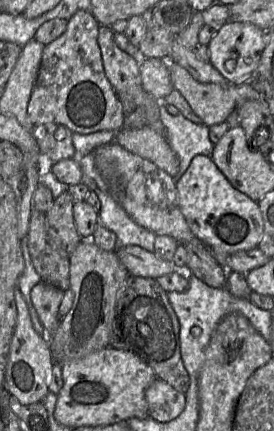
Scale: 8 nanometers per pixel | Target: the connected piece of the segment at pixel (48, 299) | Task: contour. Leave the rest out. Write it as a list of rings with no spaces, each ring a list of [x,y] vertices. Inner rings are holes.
[[[44,281],[36,284],[31,290],[31,300],[38,318],[45,329],[46,339],[57,330],[61,318],[58,310],[64,292]]]

